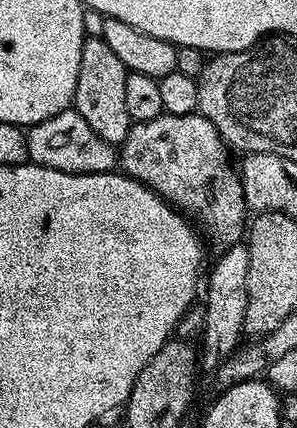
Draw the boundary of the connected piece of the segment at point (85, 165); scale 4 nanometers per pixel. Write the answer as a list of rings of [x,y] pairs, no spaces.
[[[66,110],[55,114],[55,118],[47,118],[43,122],[32,125],[27,132],[29,138],[29,160],[55,170],[78,172],[79,174],[95,174],[96,172],[112,172],[118,167],[119,156],[114,145],[103,142],[87,122],[75,110]]]

